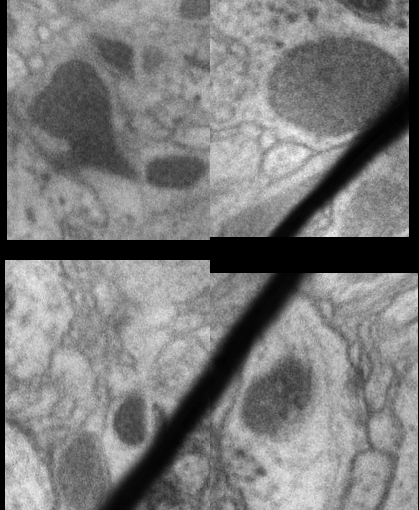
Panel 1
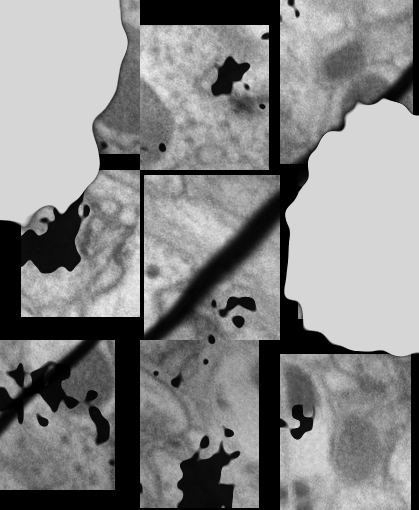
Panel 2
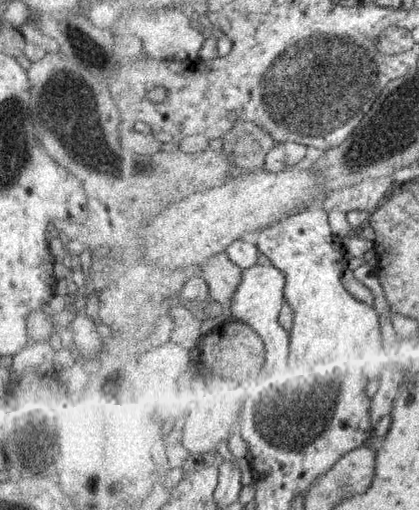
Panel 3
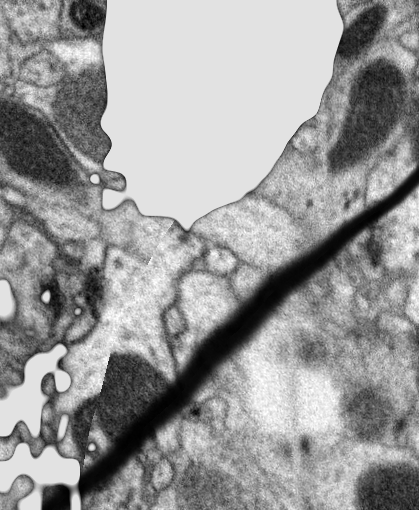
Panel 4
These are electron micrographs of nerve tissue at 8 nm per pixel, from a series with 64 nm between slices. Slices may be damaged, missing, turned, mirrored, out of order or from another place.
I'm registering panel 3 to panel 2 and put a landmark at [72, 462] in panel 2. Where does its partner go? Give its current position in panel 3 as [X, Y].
[296, 497]

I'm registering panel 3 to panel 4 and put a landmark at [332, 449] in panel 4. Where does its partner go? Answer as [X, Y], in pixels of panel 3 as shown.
[69, 486]

